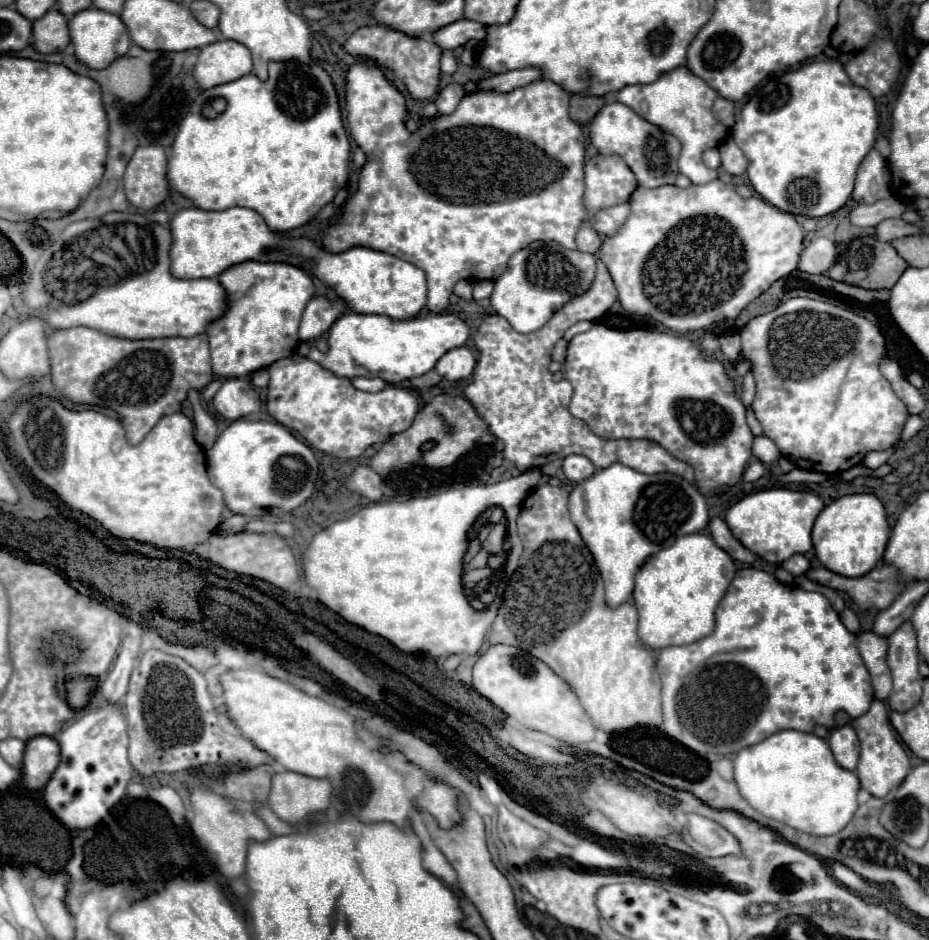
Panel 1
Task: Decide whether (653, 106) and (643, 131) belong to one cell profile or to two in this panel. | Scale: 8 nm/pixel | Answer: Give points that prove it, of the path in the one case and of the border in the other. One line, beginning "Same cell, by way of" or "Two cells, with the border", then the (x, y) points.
Two cells, with the border (613, 98), (630, 107), (642, 119), (652, 123), (652, 125), (656, 125), (664, 133), (673, 135), (680, 142), (681, 149), (677, 162), (679, 174)

